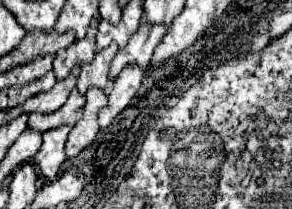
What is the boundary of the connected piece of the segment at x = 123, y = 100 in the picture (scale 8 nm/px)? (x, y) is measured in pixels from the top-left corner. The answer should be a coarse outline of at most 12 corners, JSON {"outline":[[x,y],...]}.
{"outline":[[122,70],[112,82],[108,104],[98,114],[100,130],[130,104],[144,70]]}

